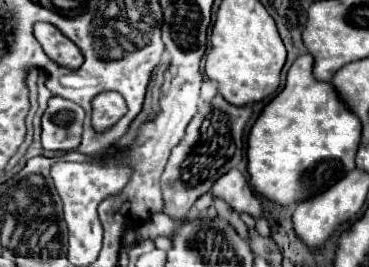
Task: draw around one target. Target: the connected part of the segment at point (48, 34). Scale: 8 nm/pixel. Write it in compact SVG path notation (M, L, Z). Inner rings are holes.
M39 22L39 24L35 24L33 32L35 32L35 38L39 40L39 44L43 46L45 54L55 64L59 64L63 68L71 68L71 70L77 70L83 64L81 50L69 38L65 38L53 24Z

